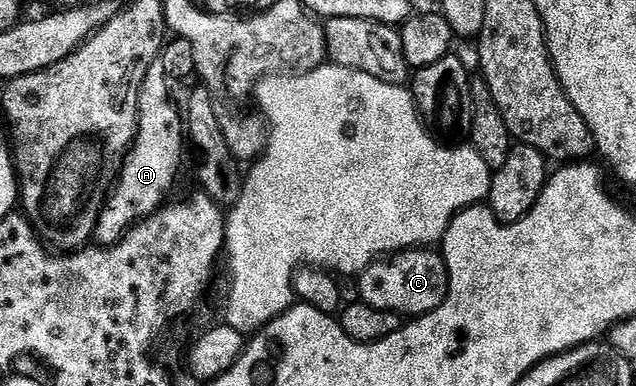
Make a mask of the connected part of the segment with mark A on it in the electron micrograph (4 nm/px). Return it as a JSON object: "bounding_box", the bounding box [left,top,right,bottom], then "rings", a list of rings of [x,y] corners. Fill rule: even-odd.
{"bounding_box":[92,64,184,247],"rings":[[[162,64],[152,65],[138,89],[138,131],[102,206],[92,239],[95,247],[115,246],[136,223],[167,205],[182,170],[182,142],[184,144],[183,115],[170,99],[170,78]]]}

